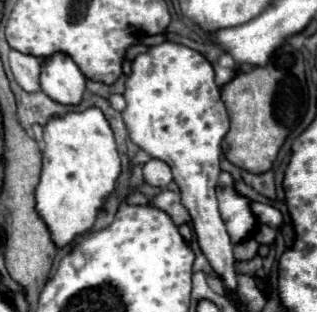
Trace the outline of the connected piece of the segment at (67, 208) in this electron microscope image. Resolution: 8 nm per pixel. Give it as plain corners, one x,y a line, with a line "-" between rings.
99,108
55,116
47,122
43,132
45,150
41,180
35,190
35,210
47,224
55,246
65,248
77,236
93,228
99,208
115,188
115,180
121,172
121,160
113,130

